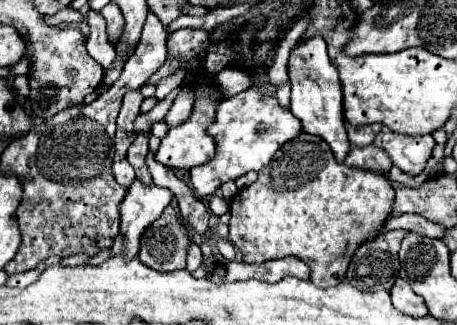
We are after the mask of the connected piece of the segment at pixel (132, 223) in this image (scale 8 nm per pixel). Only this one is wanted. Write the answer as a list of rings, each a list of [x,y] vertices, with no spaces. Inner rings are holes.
[[[134,181],[128,187],[128,195],[120,205],[120,235],[124,237],[122,255],[126,261],[138,257],[140,237],[144,229],[162,215],[172,199],[172,191],[156,185],[146,187],[140,181]]]

